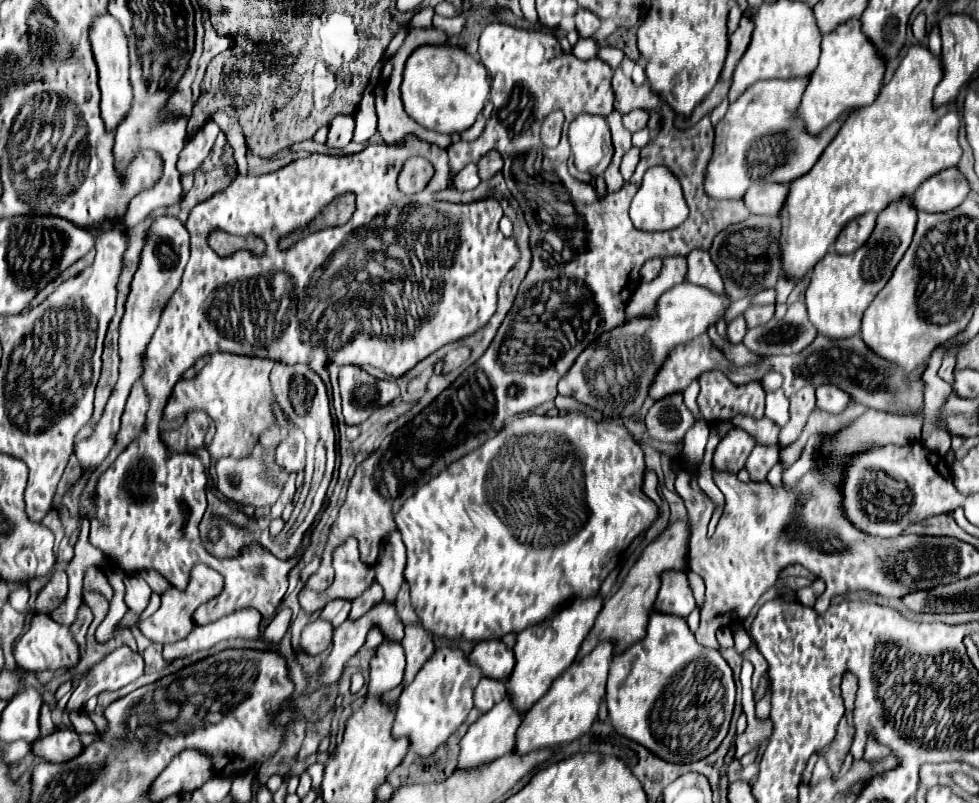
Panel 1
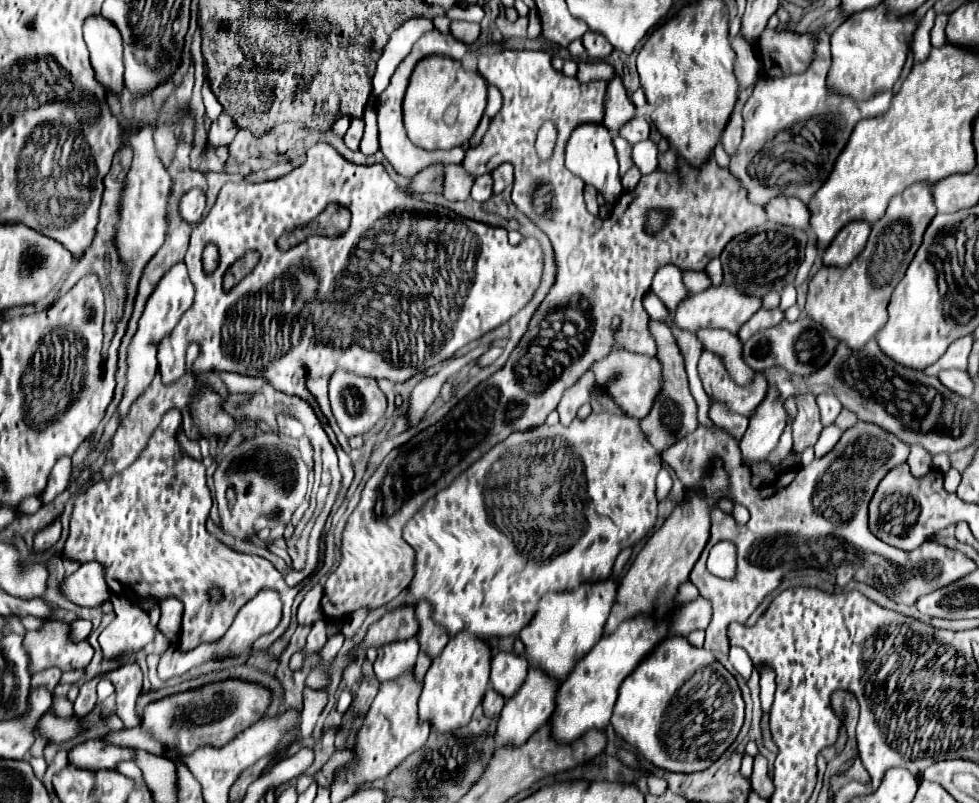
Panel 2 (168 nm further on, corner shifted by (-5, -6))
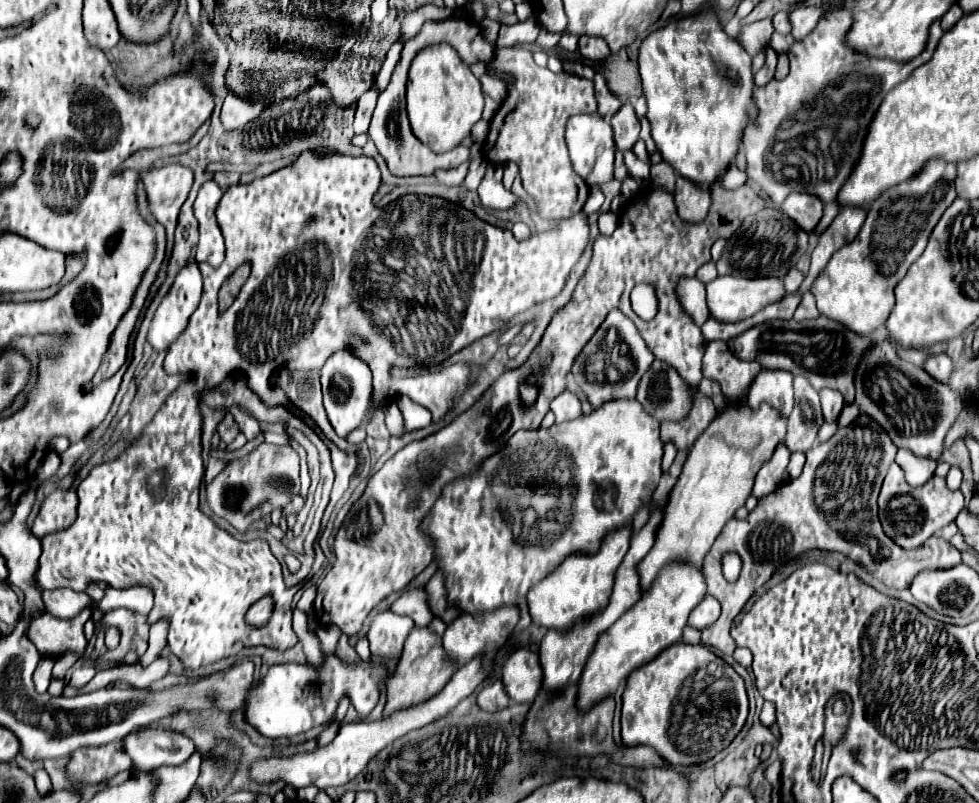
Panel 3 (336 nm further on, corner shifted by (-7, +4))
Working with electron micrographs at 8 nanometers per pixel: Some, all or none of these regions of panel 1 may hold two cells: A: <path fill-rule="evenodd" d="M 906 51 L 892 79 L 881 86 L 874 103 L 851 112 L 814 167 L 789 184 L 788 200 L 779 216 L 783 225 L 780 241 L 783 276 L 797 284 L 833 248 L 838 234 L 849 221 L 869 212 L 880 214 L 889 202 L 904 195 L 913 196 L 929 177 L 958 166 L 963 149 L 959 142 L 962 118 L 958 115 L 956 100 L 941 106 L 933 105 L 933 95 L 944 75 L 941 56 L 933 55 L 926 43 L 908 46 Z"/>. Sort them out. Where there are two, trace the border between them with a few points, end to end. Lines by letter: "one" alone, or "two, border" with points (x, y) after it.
A: one

